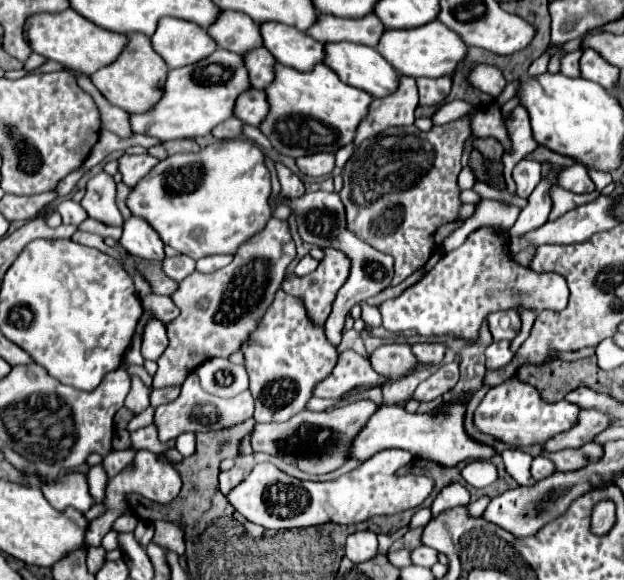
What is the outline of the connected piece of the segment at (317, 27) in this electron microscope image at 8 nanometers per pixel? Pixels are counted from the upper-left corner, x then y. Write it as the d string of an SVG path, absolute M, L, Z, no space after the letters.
M318 14L316 22L306 30L308 36L312 36L322 44L346 40L366 46L376 46L382 32L384 32L382 22L374 14L362 18L340 18L330 14Z

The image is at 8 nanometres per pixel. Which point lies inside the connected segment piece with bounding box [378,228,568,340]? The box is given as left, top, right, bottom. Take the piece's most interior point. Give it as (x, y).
(455, 297)

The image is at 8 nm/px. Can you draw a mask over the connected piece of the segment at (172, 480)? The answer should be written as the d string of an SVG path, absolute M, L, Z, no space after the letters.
M138 450L136 458L134 458L134 468L124 468L120 474L116 474L114 478L108 480L108 484L106 484L106 496L104 496L106 512L88 524L88 528L84 532L86 546L100 546L104 534L112 530L114 520L124 514L124 510L126 510L124 506L126 506L126 496L128 494L140 494L140 496L144 496L144 498L148 498L152 502L168 504L168 502L172 502L178 496L180 488L182 488L180 474L178 474L178 470L170 462L160 460L158 454L154 454L150 450Z

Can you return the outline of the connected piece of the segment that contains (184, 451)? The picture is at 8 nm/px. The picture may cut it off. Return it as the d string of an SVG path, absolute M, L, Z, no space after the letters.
M184 432L176 438L176 450L186 458L194 452L194 446L196 446L196 434L194 432Z

